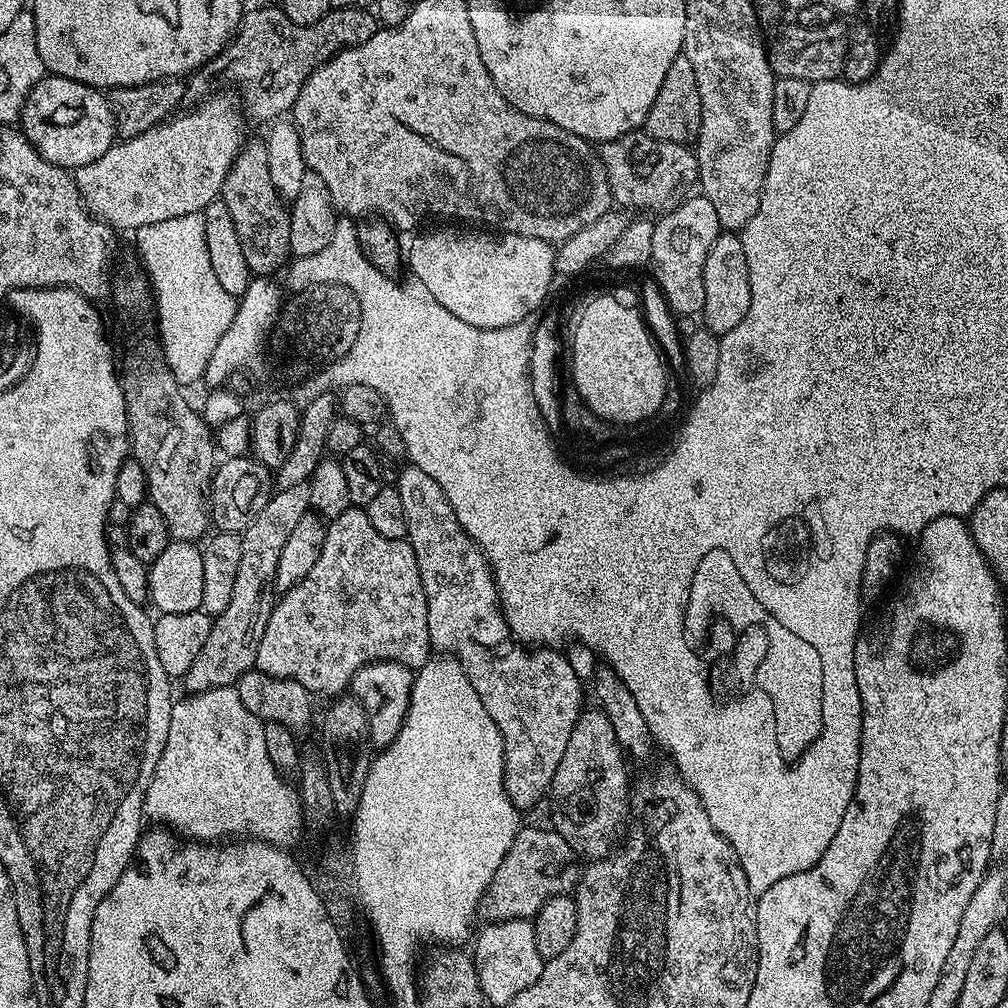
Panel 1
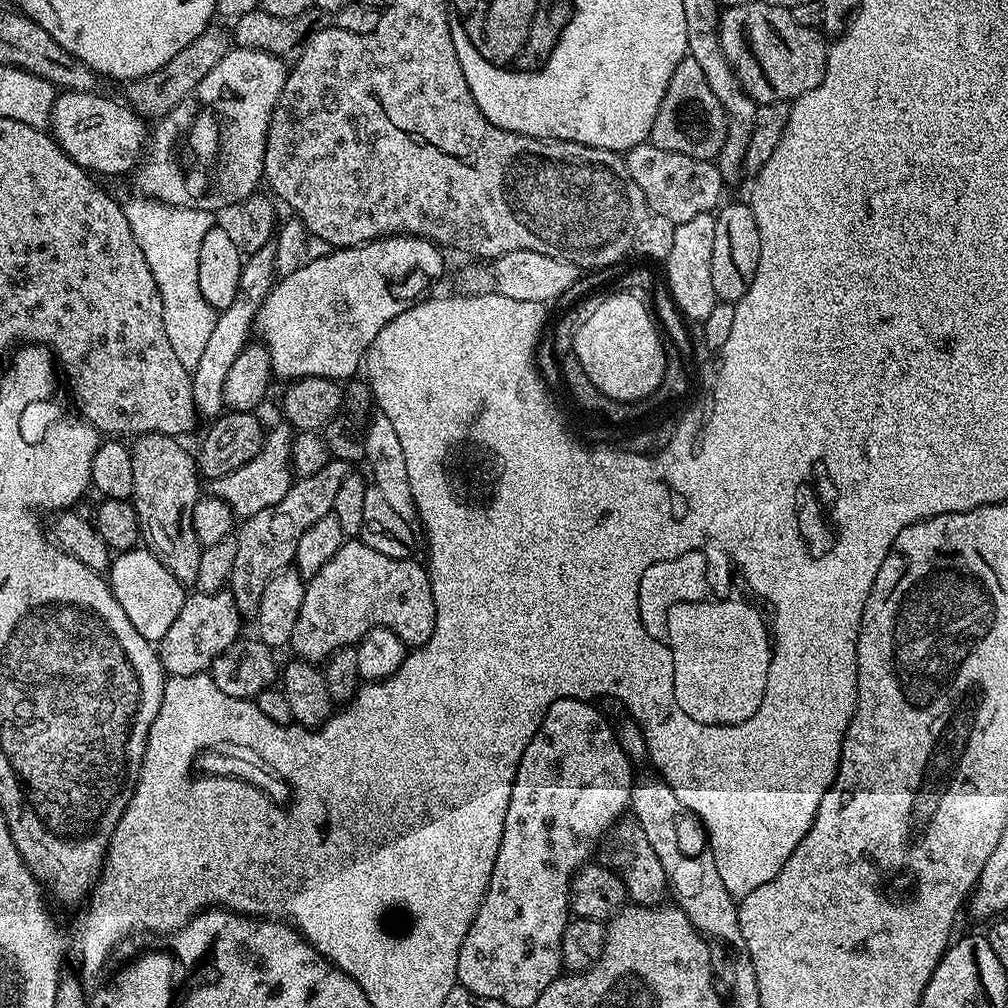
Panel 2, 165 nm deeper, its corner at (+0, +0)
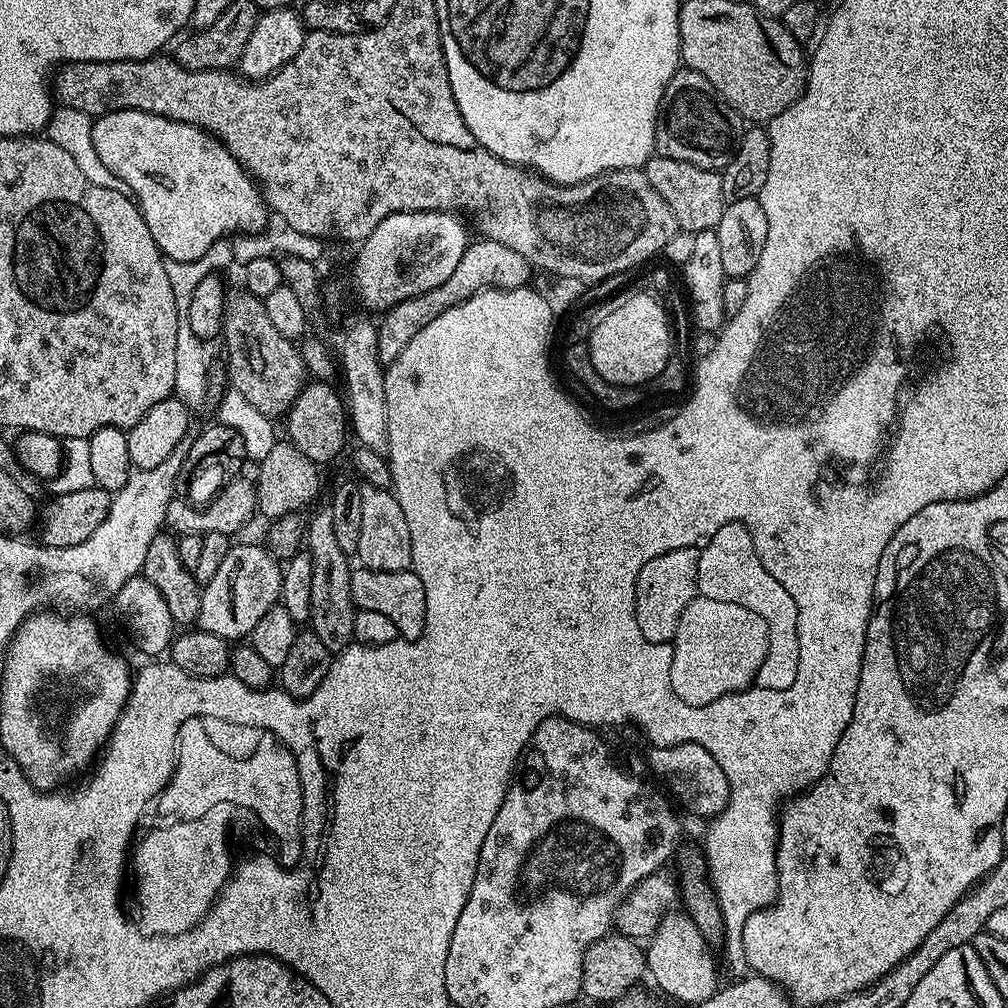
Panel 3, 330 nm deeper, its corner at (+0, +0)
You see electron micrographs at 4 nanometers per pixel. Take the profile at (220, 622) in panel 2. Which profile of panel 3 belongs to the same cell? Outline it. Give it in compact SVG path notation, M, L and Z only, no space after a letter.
M233 543L222 566L218 566L218 571L214 573L214 578L203 585L200 593L202 610L198 610L196 619L199 631L218 634L229 642L240 642L251 637L262 614L266 614L266 610L270 610L279 601L281 571L281 561L267 547Z

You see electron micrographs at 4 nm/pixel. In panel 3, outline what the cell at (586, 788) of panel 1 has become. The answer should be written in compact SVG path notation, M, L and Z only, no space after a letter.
M673 910L667 912L662 922L654 930L646 944L646 972L668 995L684 1004L698 1006L706 1002L718 990L716 984L716 960L708 939L698 930L698 926L687 912Z

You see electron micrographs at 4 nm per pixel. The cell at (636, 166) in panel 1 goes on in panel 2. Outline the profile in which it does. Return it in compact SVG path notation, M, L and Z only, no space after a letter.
M650 142L628 149L624 164L630 170L630 178L638 182L638 190L642 190L649 209L675 224L690 222L690 218L698 214L712 212L721 203L720 195L726 191L719 167L713 161L674 154L674 150L662 150Z

